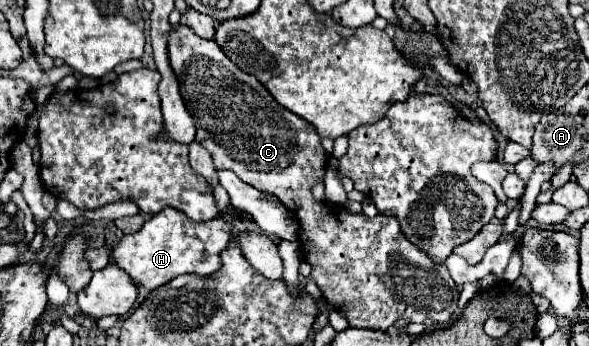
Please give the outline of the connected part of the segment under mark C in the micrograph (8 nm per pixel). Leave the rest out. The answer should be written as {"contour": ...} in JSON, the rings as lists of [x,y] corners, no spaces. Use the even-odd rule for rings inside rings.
{"contour":[[[187,26],[179,30],[179,36],[169,36],[167,54],[171,70],[179,80],[183,102],[195,120],[195,140],[211,154],[217,170],[235,172],[243,182],[253,184],[257,190],[279,198],[283,206],[287,206],[287,210],[297,216],[301,224],[299,242],[303,246],[305,260],[313,266],[311,274],[325,300],[347,318],[349,326],[387,330],[397,320],[407,320],[421,322],[431,328],[451,318],[451,314],[457,310],[459,290],[449,276],[449,270],[443,264],[431,262],[431,258],[421,254],[417,246],[411,246],[411,242],[403,238],[399,222],[395,222],[391,214],[377,214],[373,220],[369,220],[363,214],[349,214],[341,206],[313,200],[311,188],[323,180],[325,164],[329,158],[321,146],[321,136],[317,134],[315,126],[277,104],[277,100],[257,78],[243,74],[235,64],[231,64],[223,50],[219,50],[215,40],[195,36],[195,32]]]}

